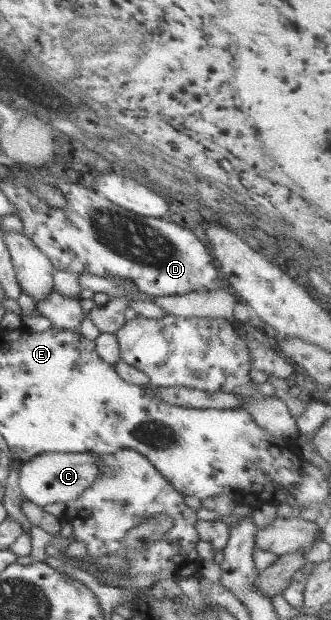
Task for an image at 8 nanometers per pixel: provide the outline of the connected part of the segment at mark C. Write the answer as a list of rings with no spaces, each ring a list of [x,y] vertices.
[[[45,452],[29,461],[21,462],[19,488],[25,499],[33,501],[43,509],[53,503],[73,502],[81,497],[85,490],[91,488],[99,476],[95,461],[97,461],[97,454],[93,452]]]

